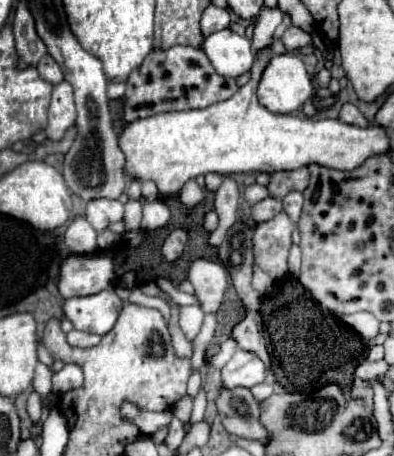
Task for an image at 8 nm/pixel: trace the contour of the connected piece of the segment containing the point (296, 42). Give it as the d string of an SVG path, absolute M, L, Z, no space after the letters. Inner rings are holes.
M291 26L291 28L285 30L285 48L287 48L289 52L295 52L295 50L307 46L309 42L311 42L311 36L309 36L307 32L303 32L301 28Z

